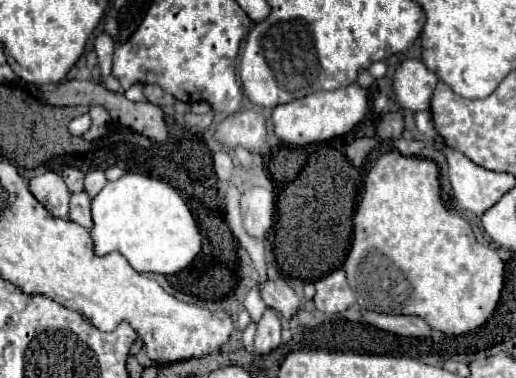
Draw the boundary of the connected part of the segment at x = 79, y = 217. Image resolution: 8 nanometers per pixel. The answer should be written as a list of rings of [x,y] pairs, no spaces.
[[[78,192],[72,194],[70,198],[70,214],[68,218],[80,226],[84,226],[86,230],[92,228],[92,218],[90,218],[90,198],[86,196],[86,192]]]

